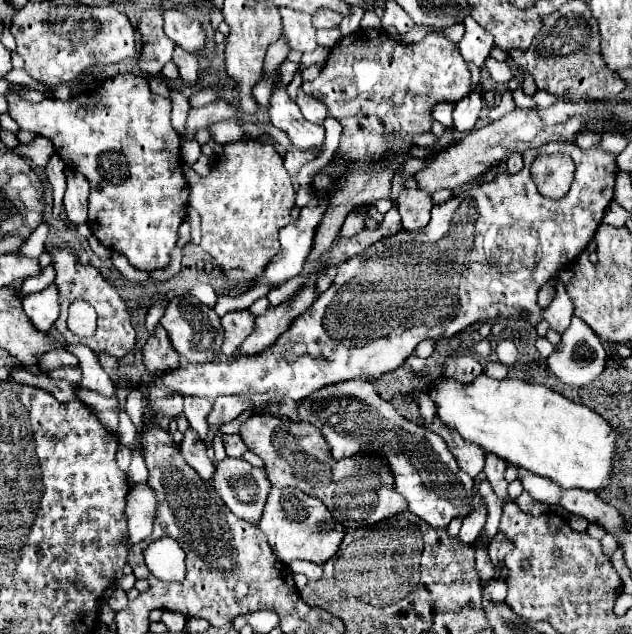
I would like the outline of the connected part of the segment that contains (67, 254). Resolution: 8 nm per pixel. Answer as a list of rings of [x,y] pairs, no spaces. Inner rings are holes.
[[[55,247],[55,249],[51,249],[51,255],[53,255],[51,265],[53,265],[53,269],[55,269],[55,279],[53,279],[53,283],[55,283],[57,289],[59,289],[59,301],[61,301],[59,325],[55,325],[55,327],[57,327],[57,331],[65,337],[65,343],[83,343],[83,345],[87,345],[95,355],[99,355],[99,353],[109,353],[109,355],[113,355],[113,357],[117,357],[117,359],[121,359],[123,355],[131,353],[133,347],[135,347],[135,329],[133,329],[133,325],[131,325],[127,307],[125,307],[123,299],[119,297],[119,293],[115,291],[115,287],[109,285],[109,283],[103,279],[103,275],[99,273],[99,269],[95,269],[93,265],[83,265],[83,263],[79,263],[79,261],[75,259],[75,255],[71,255],[71,251],[61,249],[61,247]],[[79,297],[85,299],[85,301],[89,301],[89,303],[95,307],[97,315],[99,315],[99,319],[97,319],[97,331],[95,331],[93,337],[77,337],[77,335],[73,335],[73,333],[69,331],[69,327],[67,327],[67,309],[69,309],[69,305],[71,305],[75,299],[79,299]]]

